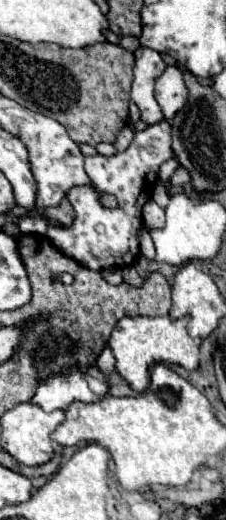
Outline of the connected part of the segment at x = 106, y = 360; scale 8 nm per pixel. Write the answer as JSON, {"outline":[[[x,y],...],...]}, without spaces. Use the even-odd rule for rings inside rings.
{"outline":[[[106,343],[105,348],[98,357],[97,364],[105,376],[110,376],[114,372],[115,359],[108,343]]]}

